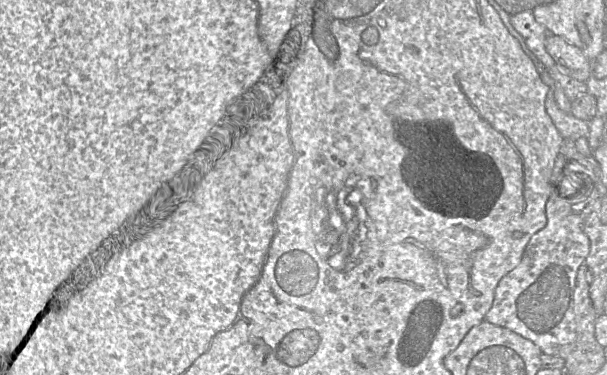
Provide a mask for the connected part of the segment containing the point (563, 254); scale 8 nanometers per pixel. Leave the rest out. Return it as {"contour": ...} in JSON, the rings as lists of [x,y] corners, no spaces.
{"contour":[[[552,191],[546,203],[547,224],[528,242],[520,263],[498,283],[485,321],[530,340],[542,353],[566,359],[577,340],[574,290],[580,265],[590,251],[584,221],[573,212],[577,192]]]}

